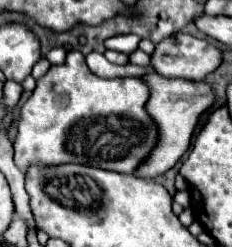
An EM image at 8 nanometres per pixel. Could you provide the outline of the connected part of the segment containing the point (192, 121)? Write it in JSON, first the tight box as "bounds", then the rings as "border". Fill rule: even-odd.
{"bounds":[135,73,215,177],"border":[[[157,73],[145,75],[145,81],[151,89],[151,97],[147,101],[147,113],[153,117],[153,121],[159,125],[159,145],[151,153],[151,157],[135,171],[139,177],[157,177],[165,171],[169,171],[189,149],[193,131],[199,123],[201,113],[205,113],[215,103],[215,89],[207,81],[187,81],[187,79],[167,79]]]}

